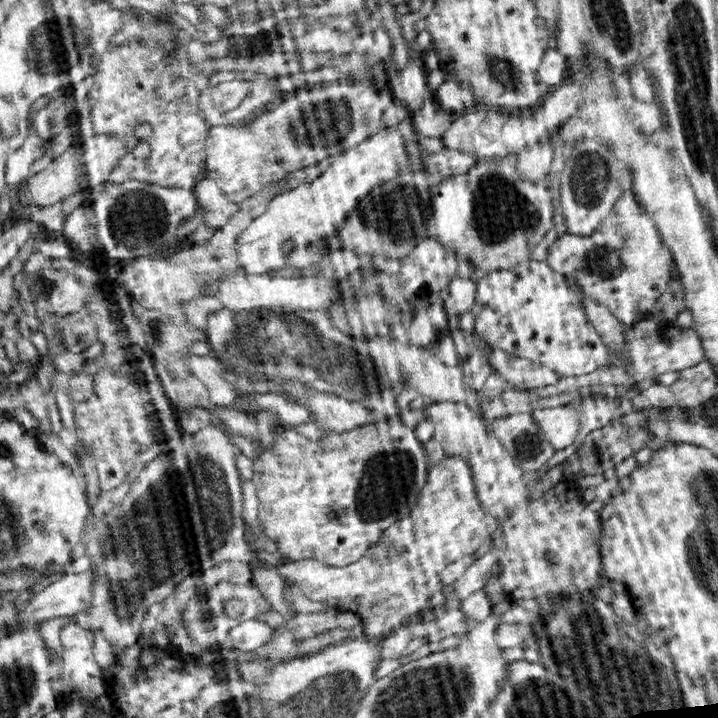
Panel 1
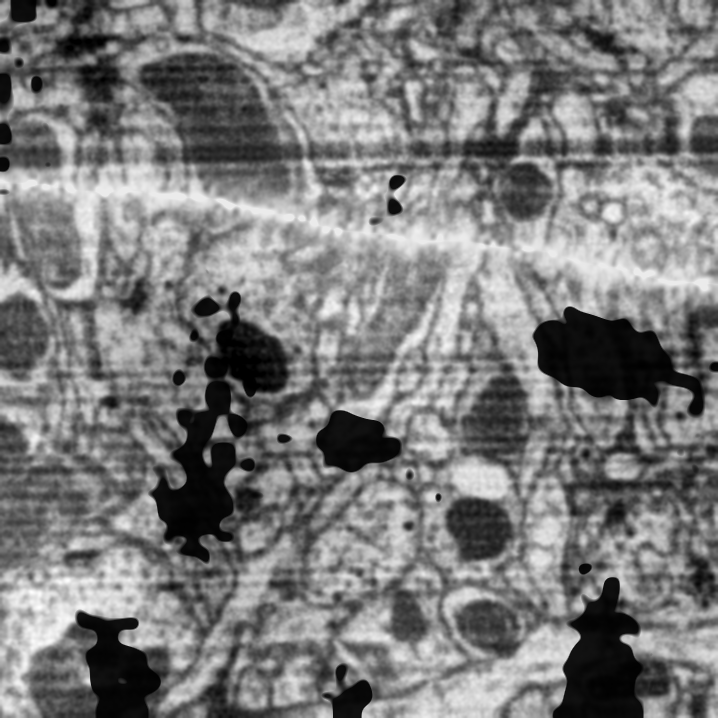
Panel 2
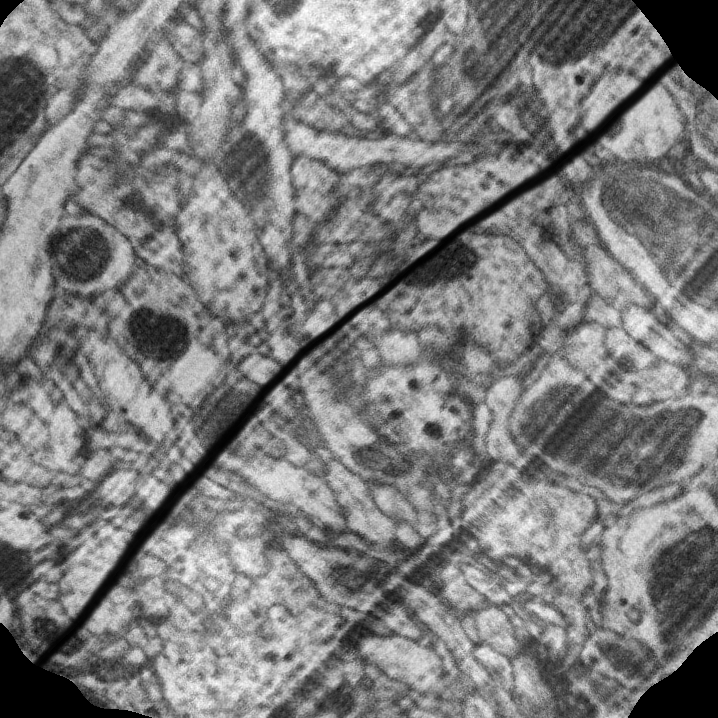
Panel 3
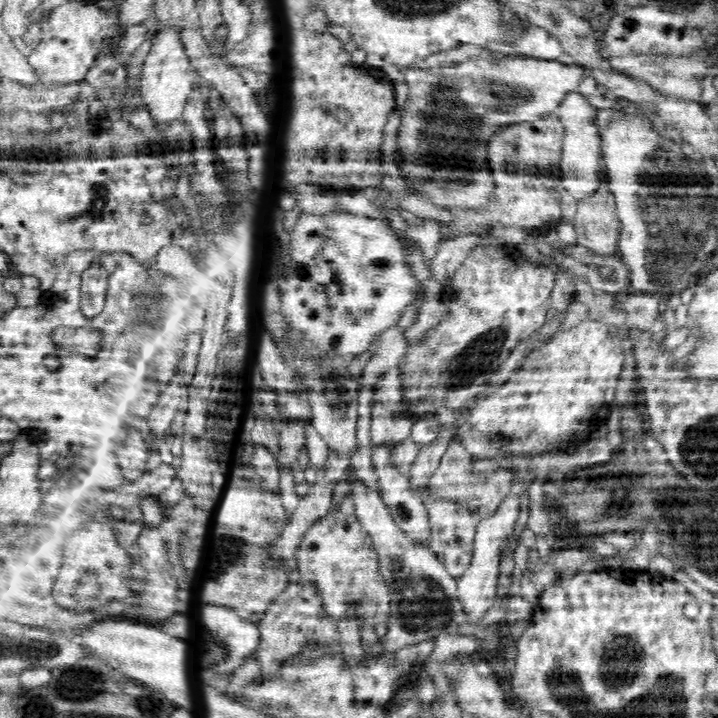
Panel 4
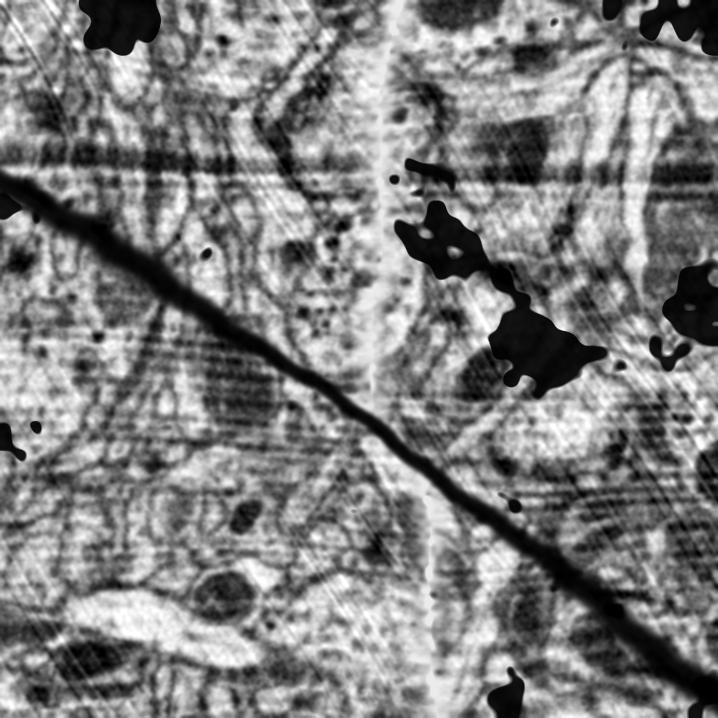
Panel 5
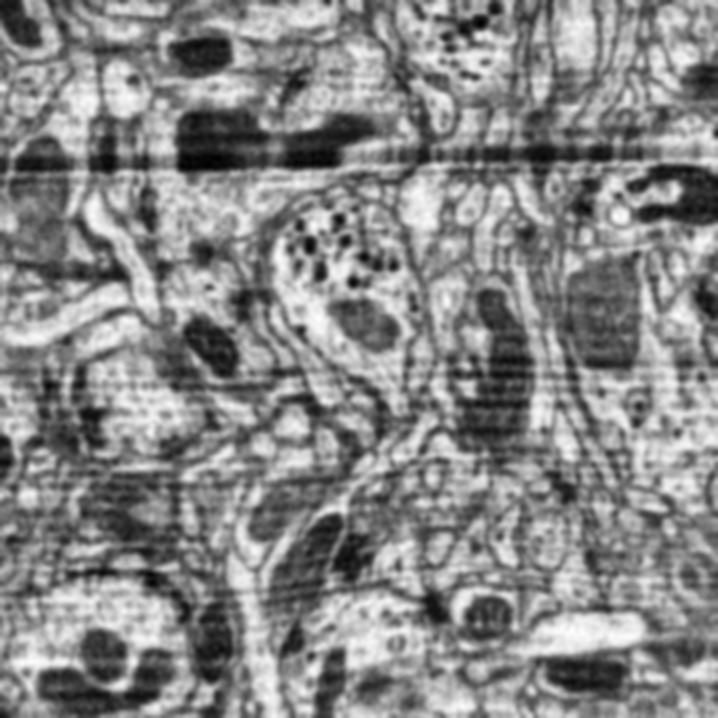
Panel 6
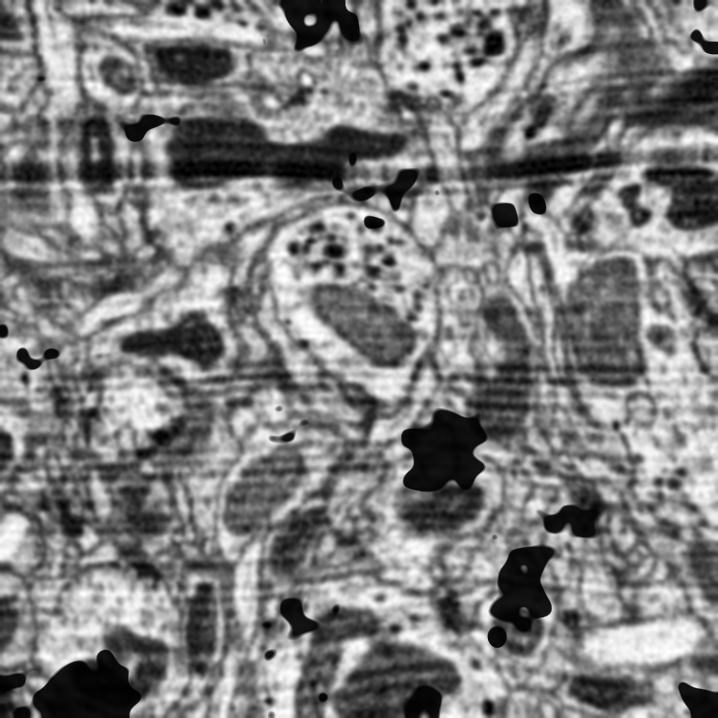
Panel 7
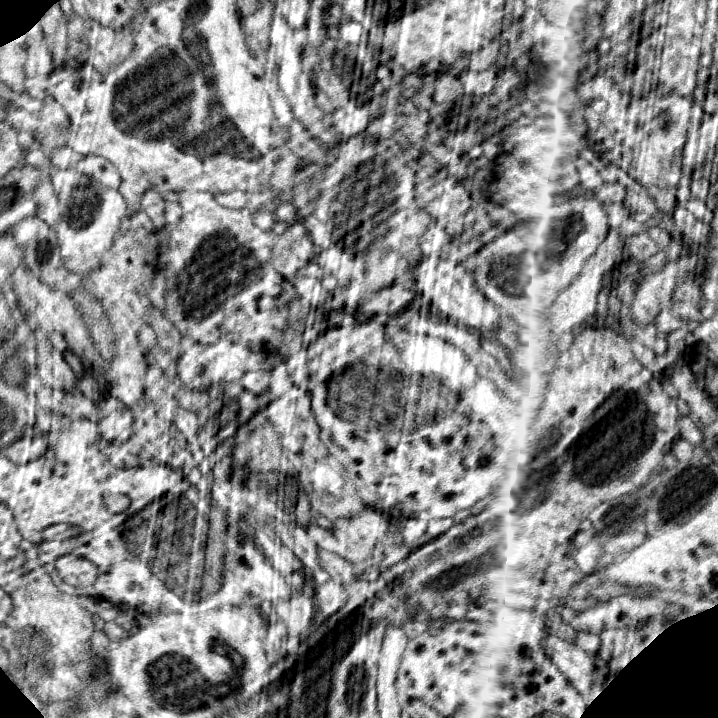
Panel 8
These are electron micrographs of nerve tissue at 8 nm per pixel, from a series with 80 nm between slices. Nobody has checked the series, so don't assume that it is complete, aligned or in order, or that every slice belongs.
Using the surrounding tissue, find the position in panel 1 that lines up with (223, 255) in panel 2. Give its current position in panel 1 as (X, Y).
(294, 536)

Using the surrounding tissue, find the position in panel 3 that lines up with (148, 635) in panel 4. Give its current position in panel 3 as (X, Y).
(25, 336)

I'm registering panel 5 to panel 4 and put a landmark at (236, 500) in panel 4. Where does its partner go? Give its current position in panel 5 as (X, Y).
(263, 456)

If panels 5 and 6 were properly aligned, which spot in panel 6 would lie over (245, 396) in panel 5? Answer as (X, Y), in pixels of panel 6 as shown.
(485, 421)

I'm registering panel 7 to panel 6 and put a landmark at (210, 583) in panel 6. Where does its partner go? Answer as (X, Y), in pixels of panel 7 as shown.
(197, 574)

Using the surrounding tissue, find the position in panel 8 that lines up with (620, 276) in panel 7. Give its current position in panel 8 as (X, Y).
(194, 588)

